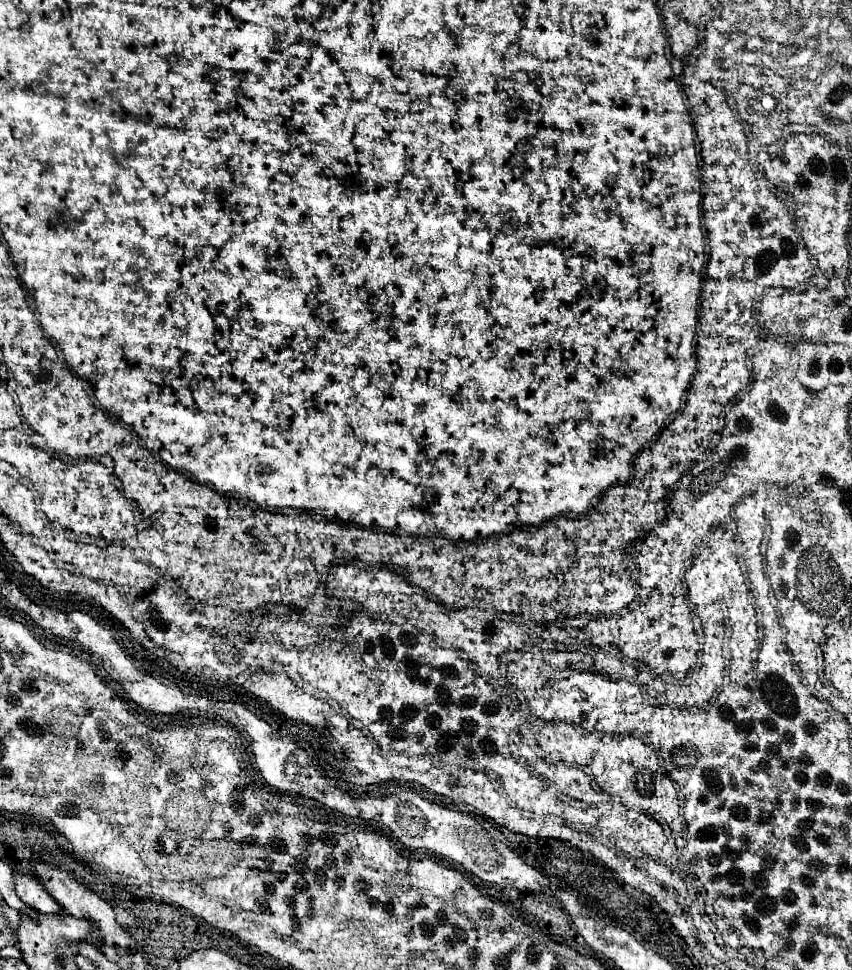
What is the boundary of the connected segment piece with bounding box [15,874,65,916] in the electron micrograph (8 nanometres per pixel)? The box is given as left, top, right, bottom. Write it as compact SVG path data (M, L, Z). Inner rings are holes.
M15 874L15 890L17 896L31 906L33 910L37 910L39 914L53 914L53 916L65 916L63 908L55 902L55 898L51 898L51 894L47 892L47 888L29 876L19 876Z

